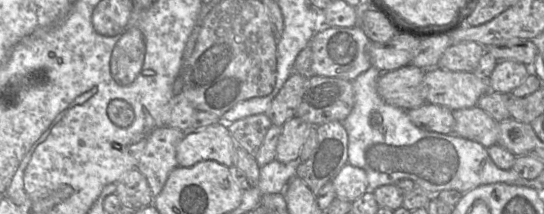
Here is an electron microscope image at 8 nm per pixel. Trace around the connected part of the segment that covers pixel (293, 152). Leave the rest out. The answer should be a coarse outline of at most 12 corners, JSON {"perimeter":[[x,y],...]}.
{"perimeter":[[293,116],[283,126],[275,159],[299,159],[311,126]]}

